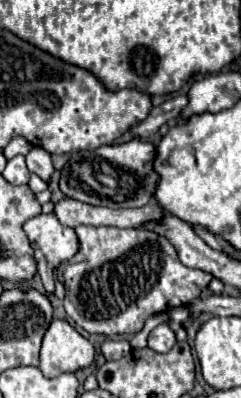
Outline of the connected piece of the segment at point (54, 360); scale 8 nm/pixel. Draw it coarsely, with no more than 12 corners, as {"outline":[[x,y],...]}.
{"outline":[[52,318],[40,350],[48,378],[94,362],[94,346]]}

